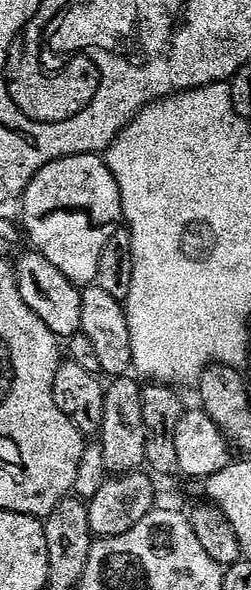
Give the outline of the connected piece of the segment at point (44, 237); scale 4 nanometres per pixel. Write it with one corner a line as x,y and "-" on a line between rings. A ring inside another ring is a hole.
89,151
48,161
28,181
20,196
21,226
29,246
39,251
64,277
79,285
89,285
96,277
96,261
104,241
123,222
122,198
116,177
101,154

